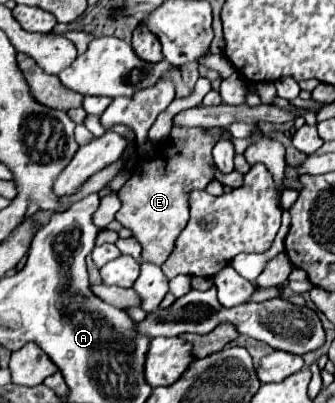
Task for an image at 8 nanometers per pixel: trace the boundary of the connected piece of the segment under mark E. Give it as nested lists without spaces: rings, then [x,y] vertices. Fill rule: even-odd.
[[[174,125],[168,139],[154,147],[154,155],[138,163],[130,173],[130,179],[118,191],[122,201],[116,221],[132,231],[132,237],[142,245],[142,259],[154,265],[162,265],[172,253],[178,235],[188,223],[190,207],[188,195],[194,189],[206,189],[214,179],[214,159],[212,147],[220,139],[232,139],[228,129],[218,135],[210,135],[202,127],[178,127]]]

